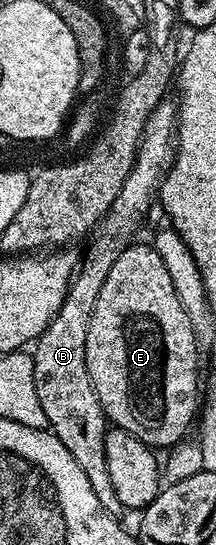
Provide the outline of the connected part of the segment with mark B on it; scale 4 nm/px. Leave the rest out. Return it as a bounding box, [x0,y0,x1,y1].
[32,100,178,515]

